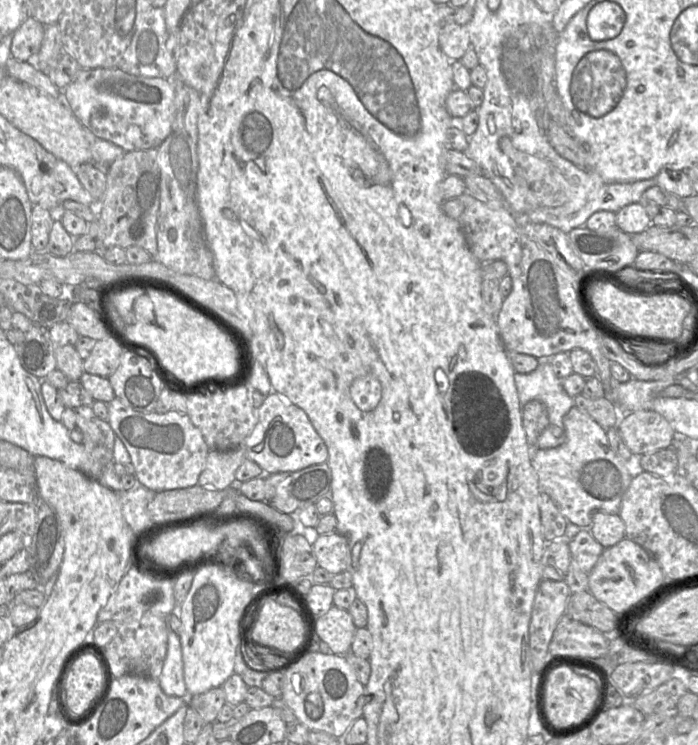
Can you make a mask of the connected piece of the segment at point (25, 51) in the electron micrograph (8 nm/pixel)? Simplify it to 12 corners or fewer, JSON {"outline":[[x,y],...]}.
{"outline":[[27,18],[13,33],[11,55],[38,54],[45,26]]}

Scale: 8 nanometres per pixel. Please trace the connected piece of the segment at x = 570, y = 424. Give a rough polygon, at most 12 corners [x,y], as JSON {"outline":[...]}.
{"outline":[[576,406],[565,442],[533,449],[541,492],[590,528],[619,513],[635,466]]}

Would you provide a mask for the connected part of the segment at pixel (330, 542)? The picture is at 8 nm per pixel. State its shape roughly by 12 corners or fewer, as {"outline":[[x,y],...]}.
{"outline":[[333,532],[312,545],[317,565],[332,575],[350,572],[347,539]]}

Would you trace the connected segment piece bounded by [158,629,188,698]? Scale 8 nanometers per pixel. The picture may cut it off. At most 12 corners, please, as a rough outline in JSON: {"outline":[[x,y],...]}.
{"outline":[[168,629],[158,682],[166,695],[188,697],[179,635]]}

